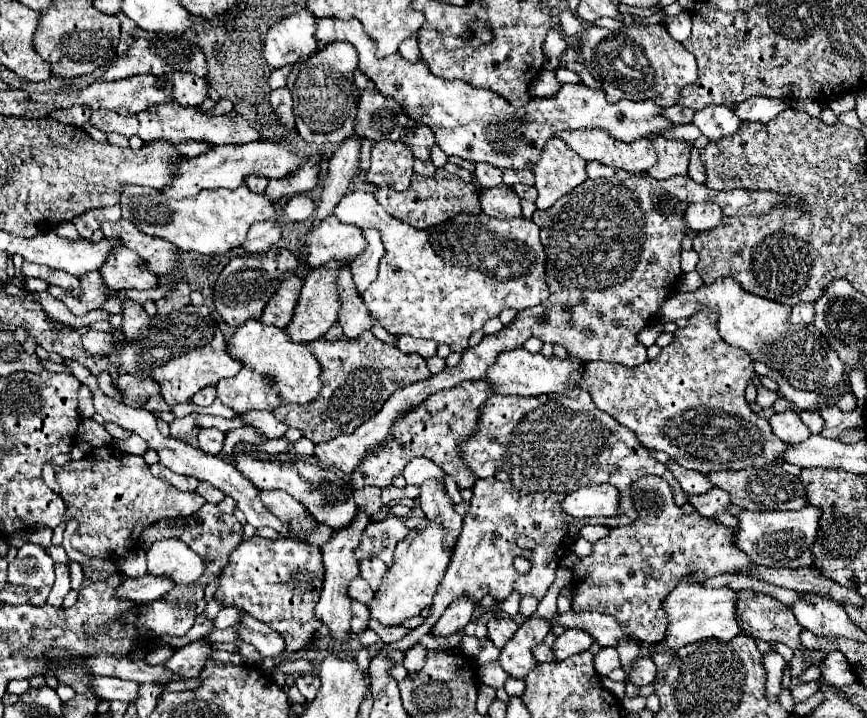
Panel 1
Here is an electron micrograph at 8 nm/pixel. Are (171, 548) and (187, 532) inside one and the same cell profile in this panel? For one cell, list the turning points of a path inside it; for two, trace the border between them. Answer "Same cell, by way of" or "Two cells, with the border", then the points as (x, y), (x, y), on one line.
Two cells, with the border (153, 543), (164, 538), (179, 538), (186, 546), (200, 554), (201, 559), (205, 562), (205, 571), (194, 583)

